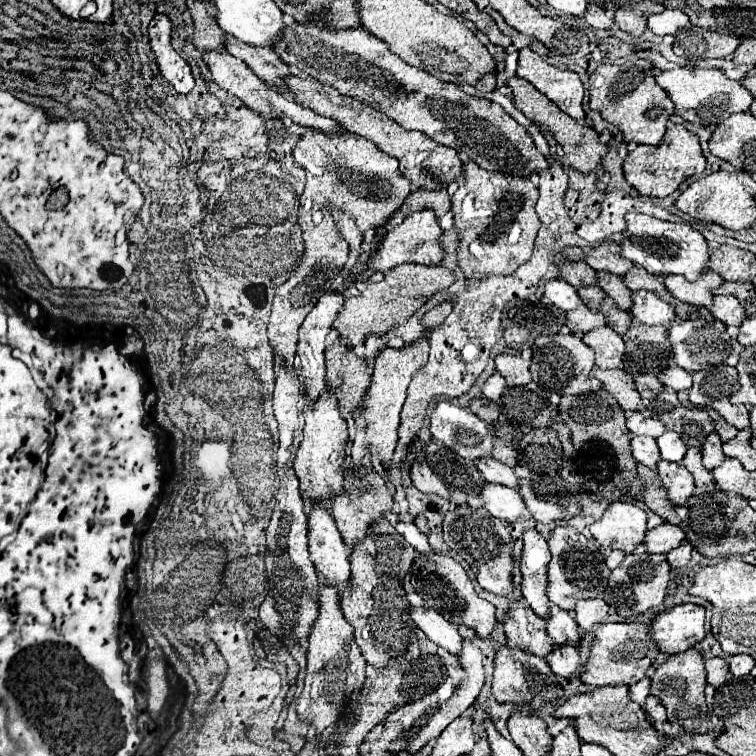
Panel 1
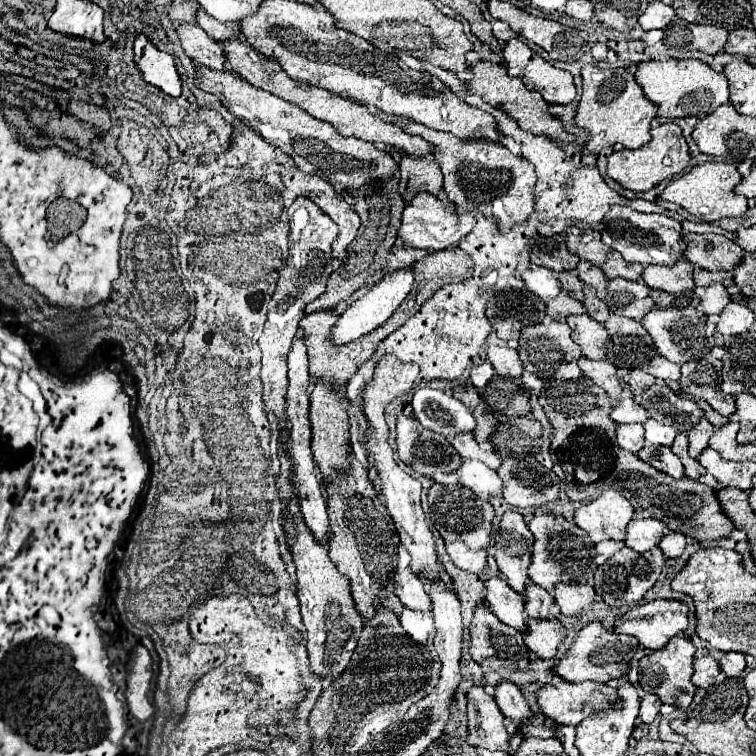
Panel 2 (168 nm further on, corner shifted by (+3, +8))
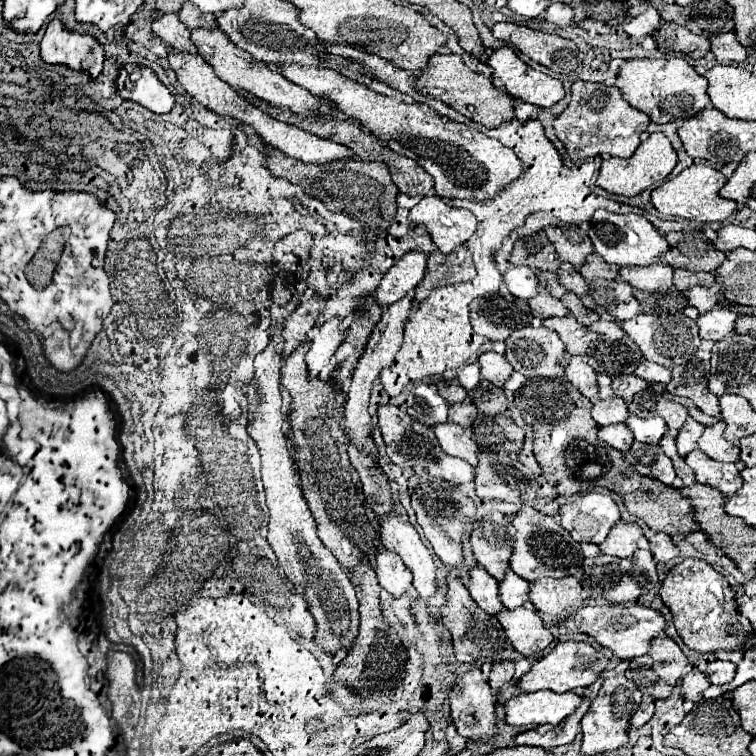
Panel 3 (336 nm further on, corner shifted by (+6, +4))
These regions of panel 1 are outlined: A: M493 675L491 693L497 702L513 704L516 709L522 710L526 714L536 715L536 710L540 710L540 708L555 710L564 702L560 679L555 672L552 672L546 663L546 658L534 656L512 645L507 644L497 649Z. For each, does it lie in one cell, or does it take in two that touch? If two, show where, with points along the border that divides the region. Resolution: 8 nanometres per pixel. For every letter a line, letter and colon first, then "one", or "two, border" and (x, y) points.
A: one

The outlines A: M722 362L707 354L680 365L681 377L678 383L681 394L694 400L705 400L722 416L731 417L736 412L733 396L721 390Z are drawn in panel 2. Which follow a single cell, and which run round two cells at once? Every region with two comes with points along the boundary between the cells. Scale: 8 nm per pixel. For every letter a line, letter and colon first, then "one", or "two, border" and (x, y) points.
A: one

